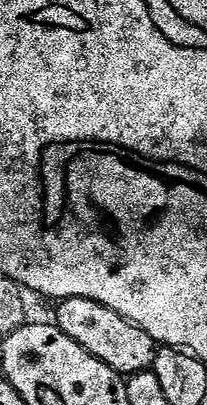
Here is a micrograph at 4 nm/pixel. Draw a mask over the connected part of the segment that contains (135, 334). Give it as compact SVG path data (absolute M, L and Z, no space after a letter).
M83 297L62 299L56 307L55 325L57 328L67 333L67 337L71 337L75 345L83 345L83 349L87 349L91 357L99 357L103 365L115 369L123 377L152 368L159 344L142 327L119 317L115 309L107 309L107 305L99 305L99 301L91 301Z

